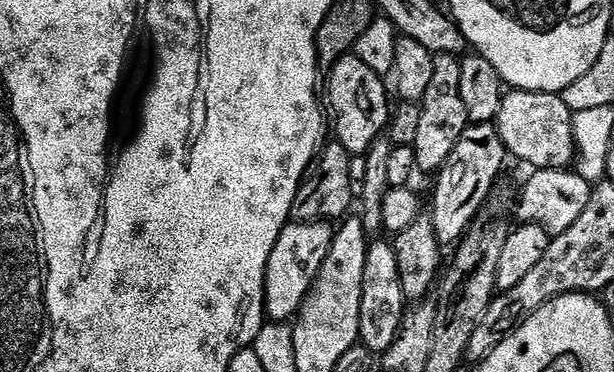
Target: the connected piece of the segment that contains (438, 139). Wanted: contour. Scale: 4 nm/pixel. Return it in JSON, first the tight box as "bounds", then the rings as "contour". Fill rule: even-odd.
{"bounds":[412,55,471,174],"contour":[[[434,55],[435,74],[431,74],[431,83],[427,85],[427,94],[419,102],[421,117],[419,118],[419,134],[415,134],[412,144],[415,162],[420,171],[436,174],[441,171],[447,158],[451,158],[451,150],[459,142],[459,138],[471,121],[467,114],[467,106],[463,106],[463,94],[459,92],[459,70],[461,60],[457,56]]]}

